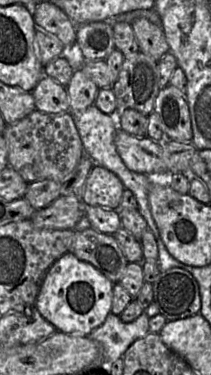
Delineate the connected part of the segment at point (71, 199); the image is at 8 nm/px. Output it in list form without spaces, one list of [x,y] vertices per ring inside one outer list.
[[[60,195],[48,206],[39,209],[32,216],[33,224],[38,228],[50,230],[74,229],[86,213],[86,206],[74,196]]]

